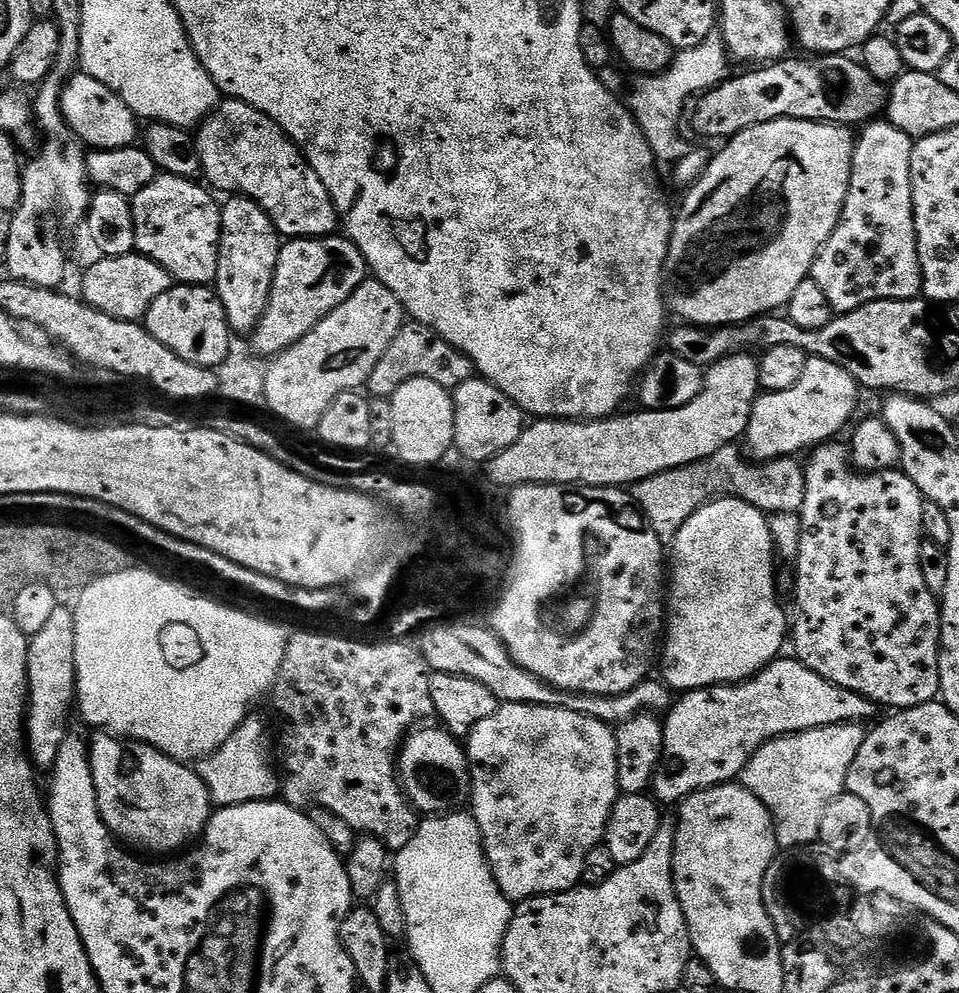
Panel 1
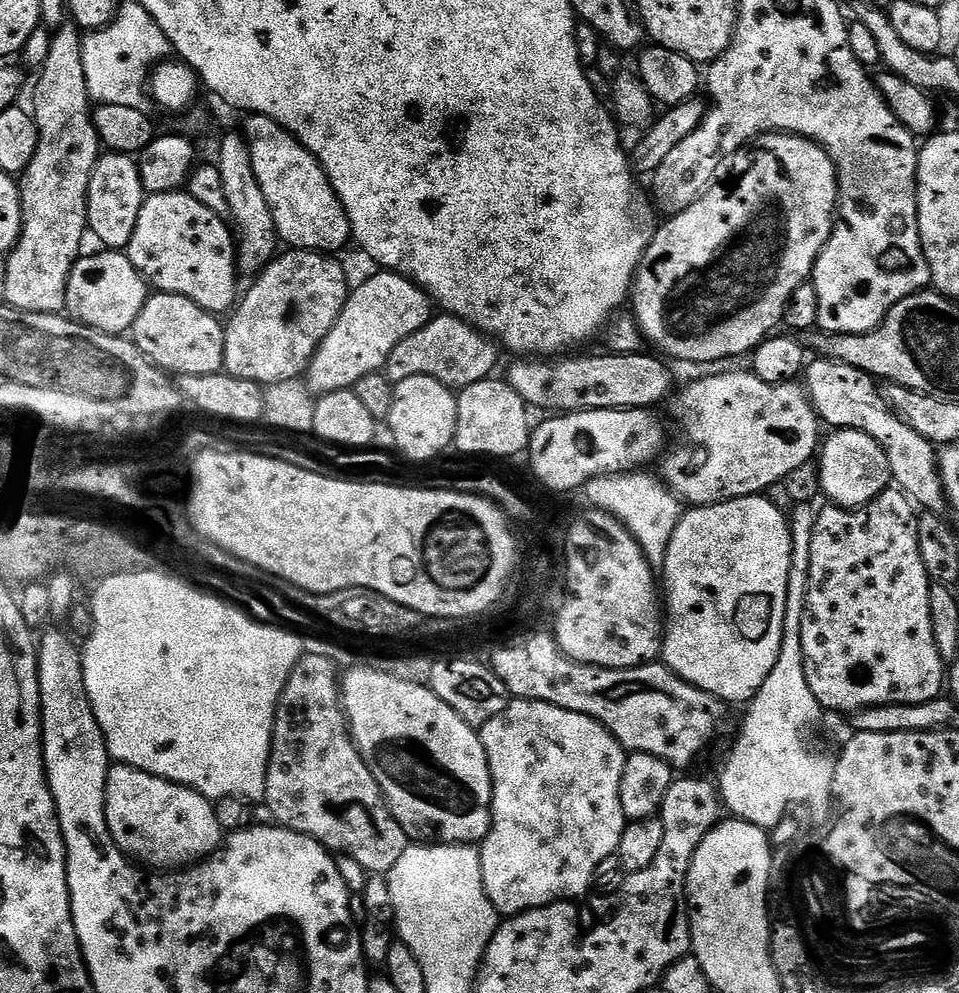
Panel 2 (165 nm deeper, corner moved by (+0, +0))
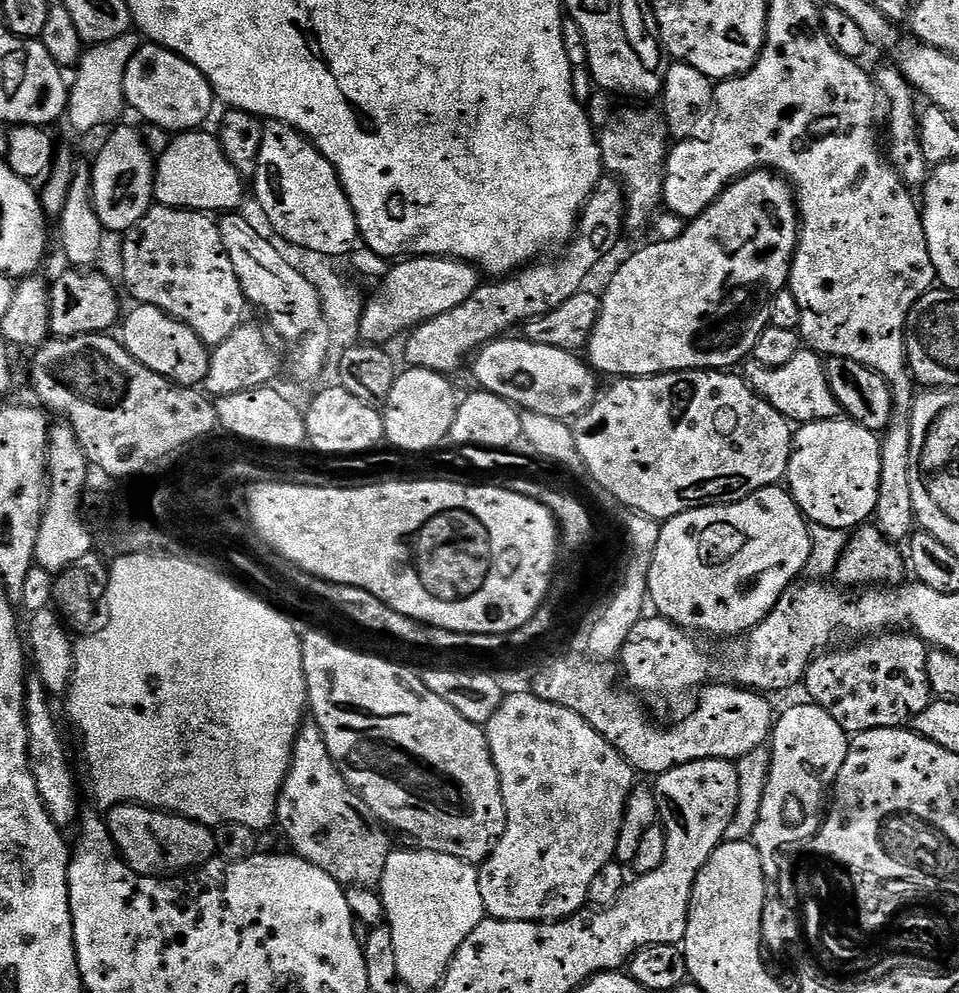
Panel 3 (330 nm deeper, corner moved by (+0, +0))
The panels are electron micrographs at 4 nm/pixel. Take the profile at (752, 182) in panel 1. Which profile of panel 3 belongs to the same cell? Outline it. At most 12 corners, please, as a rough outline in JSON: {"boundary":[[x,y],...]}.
{"boundary":[[757,170],[640,248],[586,359],[732,370],[772,323],[796,193]]}

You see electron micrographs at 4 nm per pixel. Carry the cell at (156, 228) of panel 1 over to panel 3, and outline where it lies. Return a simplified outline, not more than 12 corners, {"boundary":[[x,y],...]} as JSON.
{"boundary":[[153,206],[122,240],[136,304],[209,346],[245,323],[211,215]]}

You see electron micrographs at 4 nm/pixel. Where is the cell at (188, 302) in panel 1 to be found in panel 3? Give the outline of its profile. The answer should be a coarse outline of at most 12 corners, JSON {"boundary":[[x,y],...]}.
{"boundary":[[136,304],[118,339],[142,366],[203,385],[209,345],[190,326]]}

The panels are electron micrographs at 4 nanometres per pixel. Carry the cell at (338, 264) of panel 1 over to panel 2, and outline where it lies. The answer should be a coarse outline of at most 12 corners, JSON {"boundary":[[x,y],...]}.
{"boundary":[[288,250],[226,324],[224,372],[303,377],[348,300],[335,255]]}

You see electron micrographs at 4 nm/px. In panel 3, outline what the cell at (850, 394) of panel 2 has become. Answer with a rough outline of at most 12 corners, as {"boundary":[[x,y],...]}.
{"boundary":[[801,350],[786,366],[745,363],[753,392],[793,425],[842,409],[825,361]]}

